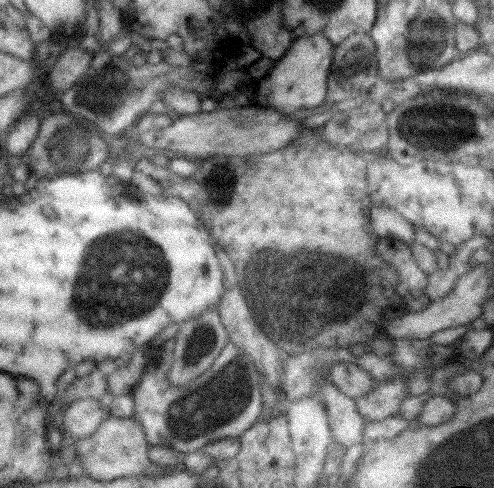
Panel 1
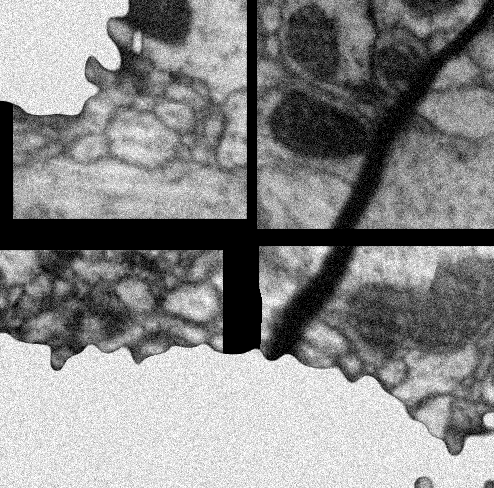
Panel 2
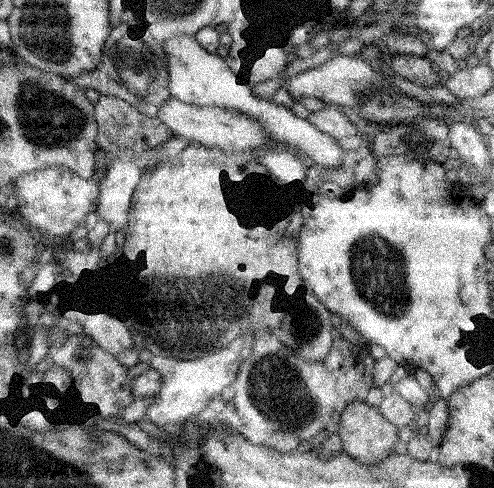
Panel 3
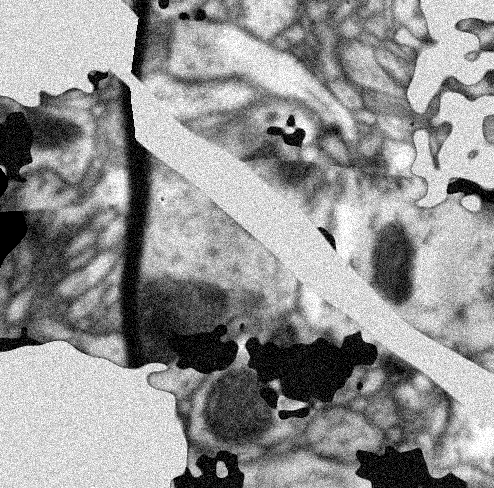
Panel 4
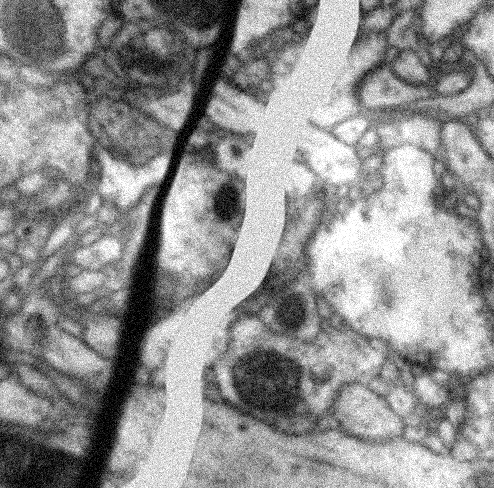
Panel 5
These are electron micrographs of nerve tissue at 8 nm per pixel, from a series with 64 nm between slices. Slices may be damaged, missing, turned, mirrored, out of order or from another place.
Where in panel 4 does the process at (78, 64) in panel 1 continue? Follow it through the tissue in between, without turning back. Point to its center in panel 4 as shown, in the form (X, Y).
(388, 62)

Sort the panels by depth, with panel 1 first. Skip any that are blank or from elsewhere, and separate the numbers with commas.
1, 2, 3, 4, 5

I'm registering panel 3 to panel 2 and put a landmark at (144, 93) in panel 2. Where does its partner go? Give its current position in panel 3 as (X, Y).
(374, 388)

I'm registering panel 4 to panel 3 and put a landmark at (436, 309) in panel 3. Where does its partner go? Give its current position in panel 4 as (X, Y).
(444, 294)

